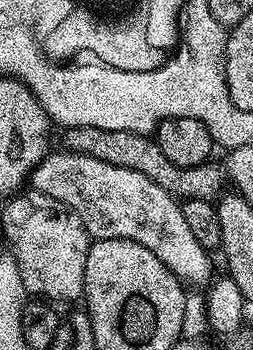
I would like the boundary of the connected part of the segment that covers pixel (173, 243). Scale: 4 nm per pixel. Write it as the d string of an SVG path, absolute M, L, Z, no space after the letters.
M66 149L60 152L49 152L38 164L30 176L31 188L42 192L64 204L74 212L83 223L89 238L98 239L126 239L136 244L145 245L177 279L187 284L207 286L213 278L211 254L202 249L195 240L191 228L187 227L186 217L182 214L182 205L175 196L162 189L153 179L137 170L122 169L120 166L110 165L109 162L98 160L86 154L74 154Z

